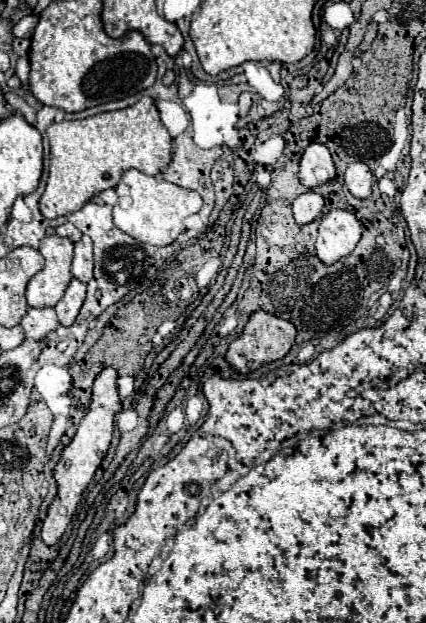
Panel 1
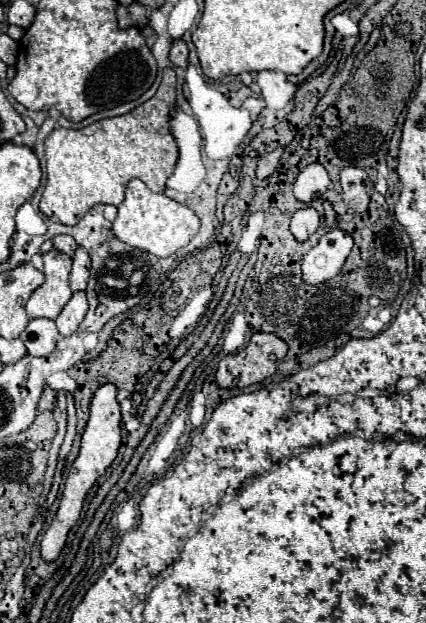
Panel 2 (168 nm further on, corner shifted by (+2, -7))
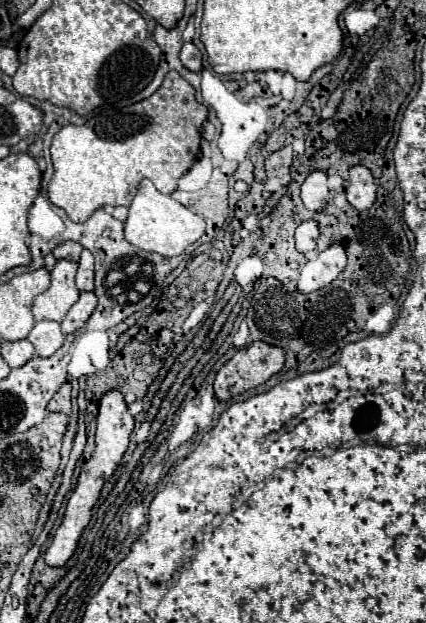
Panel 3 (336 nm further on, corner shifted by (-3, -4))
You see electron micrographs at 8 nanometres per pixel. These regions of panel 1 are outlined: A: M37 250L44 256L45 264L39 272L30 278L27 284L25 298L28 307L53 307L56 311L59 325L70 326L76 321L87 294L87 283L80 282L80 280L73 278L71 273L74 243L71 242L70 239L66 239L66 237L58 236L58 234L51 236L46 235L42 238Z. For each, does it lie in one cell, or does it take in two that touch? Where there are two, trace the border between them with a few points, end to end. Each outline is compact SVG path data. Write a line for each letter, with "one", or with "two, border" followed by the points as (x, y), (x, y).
A: two, border (72, 276), (63, 294), (53, 306)

